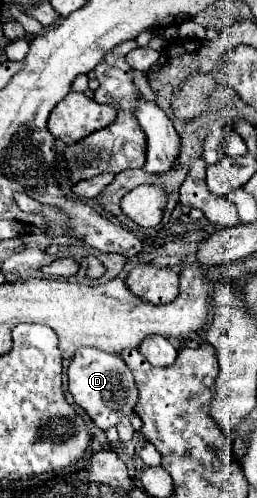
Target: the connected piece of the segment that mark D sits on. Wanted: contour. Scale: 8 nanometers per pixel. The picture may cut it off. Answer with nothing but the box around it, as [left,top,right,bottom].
[68,348,138,430]

